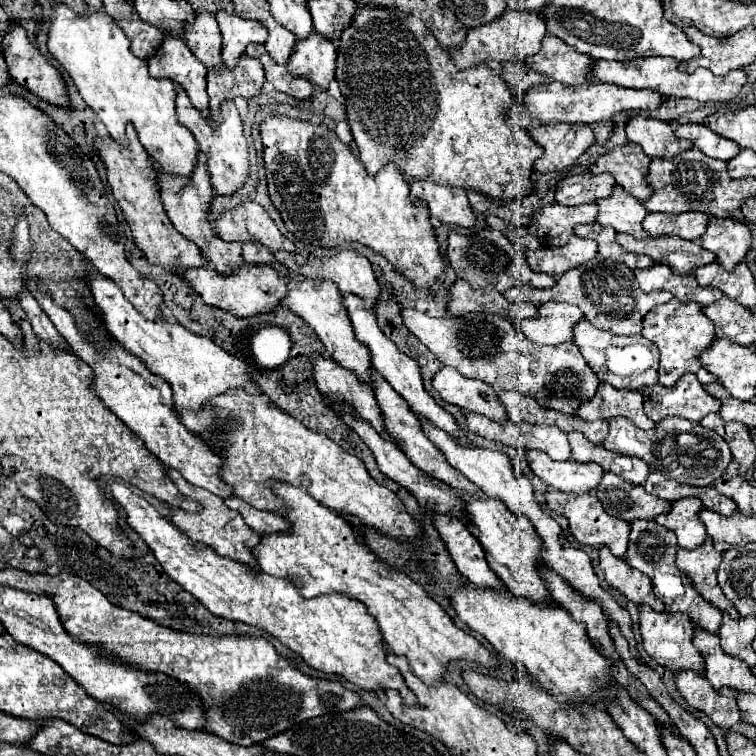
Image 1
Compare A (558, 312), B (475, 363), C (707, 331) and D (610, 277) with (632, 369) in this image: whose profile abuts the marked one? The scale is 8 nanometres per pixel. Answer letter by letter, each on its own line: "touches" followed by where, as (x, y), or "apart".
A: touches (574, 328)
B: touches (587, 361)
C: touches (659, 353)
D: touches (609, 331)

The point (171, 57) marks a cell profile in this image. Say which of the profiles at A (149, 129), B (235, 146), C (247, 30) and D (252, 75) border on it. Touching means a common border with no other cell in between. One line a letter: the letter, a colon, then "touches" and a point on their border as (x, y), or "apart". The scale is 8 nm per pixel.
A: touches (159, 78)
B: touches (191, 103)
C: apart
D: touches (207, 93)

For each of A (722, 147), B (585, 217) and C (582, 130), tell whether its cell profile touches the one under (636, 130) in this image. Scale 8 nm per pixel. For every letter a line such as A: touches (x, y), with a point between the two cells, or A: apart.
A: touches (682, 138)
B: apart
C: apart

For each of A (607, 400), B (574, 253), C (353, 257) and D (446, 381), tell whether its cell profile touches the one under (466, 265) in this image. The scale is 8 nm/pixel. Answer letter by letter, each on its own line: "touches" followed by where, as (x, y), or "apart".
A: apart
B: touches (535, 270)
C: apart
D: apart

